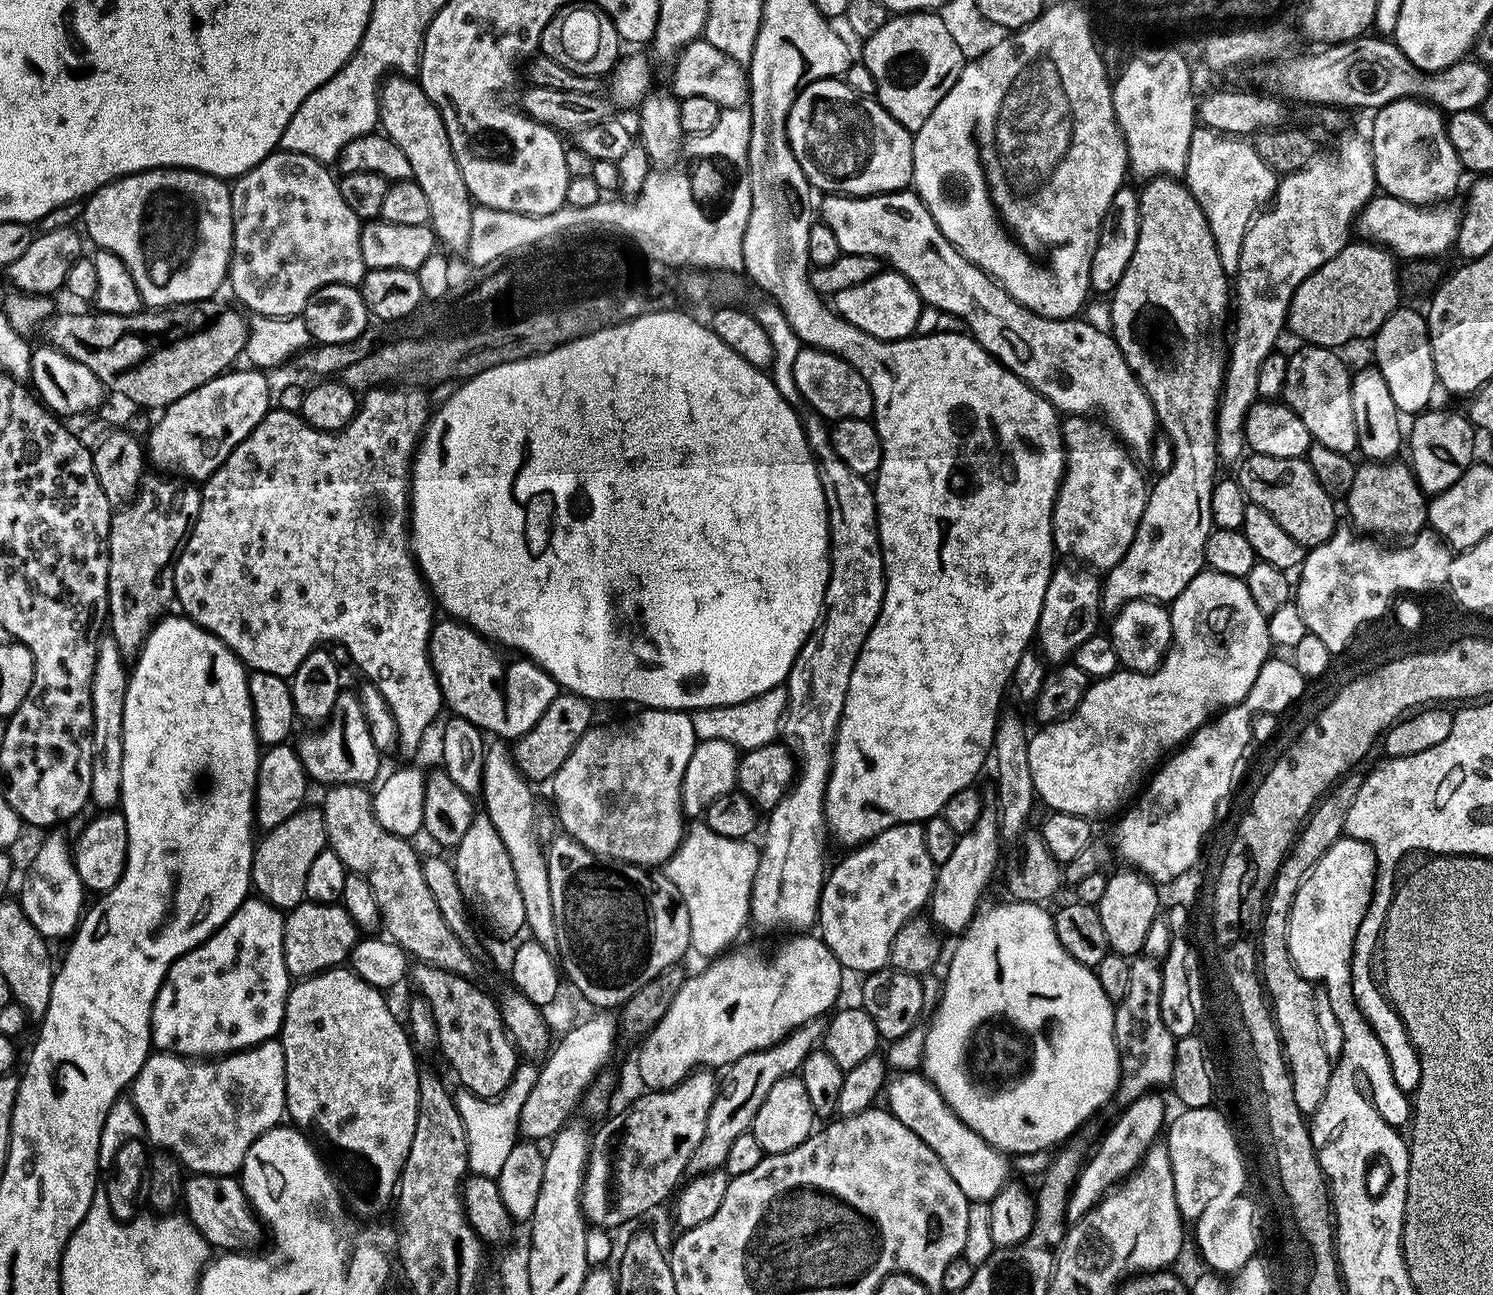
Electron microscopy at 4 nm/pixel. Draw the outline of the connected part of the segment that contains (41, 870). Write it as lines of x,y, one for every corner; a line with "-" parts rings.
48,834
40,844
40,849
32,856
32,865
28,868
28,877
20,888
18,899
26,918
42,934
45,940
55,941
55,936
71,937
75,933
76,926
80,922
85,911
84,896
86,889
80,881
80,875
74,863
74,852
60,836

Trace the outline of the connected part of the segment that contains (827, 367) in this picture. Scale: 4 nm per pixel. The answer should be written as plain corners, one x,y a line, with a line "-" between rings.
804,346
799,350
801,352
792,360
792,380
811,411
817,412
828,422
846,418
867,420
873,415
870,386
866,378
850,366
850,362
832,352
823,352
821,348

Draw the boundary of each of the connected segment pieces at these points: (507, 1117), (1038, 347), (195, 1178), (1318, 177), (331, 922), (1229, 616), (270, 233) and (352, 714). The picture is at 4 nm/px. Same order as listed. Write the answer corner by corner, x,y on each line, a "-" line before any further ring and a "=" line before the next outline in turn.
524,1066
517,1067
510,1086
506,1086
502,1095
493,1096
490,1100
475,1096
467,1090
455,1093
456,1109
462,1118
468,1139
468,1171
471,1175
499,1177
506,1157
518,1142
522,1106
526,1103
530,1090
534,1090
534,1082
538,1082
539,1073
539,1067
536,1066
528,1069
524,1069
=
901,190
898,192
883,192
881,196
842,196
839,194
828,194
823,197
824,201
819,201
818,216
826,226
830,226
830,230
834,230
835,236
838,238
838,246
841,253
844,254
866,254
867,256
875,256
889,260
891,267
895,271
901,272
906,279
914,286
914,290
920,295
921,301
927,307
938,308
941,313
957,316
962,323
968,324
967,331
971,333
974,339
987,350
989,356
993,356
1003,368
1008,368
1018,377
1019,380
1026,381
1034,391
1042,398
1046,398
1052,403
1057,413
1067,414
1068,416
1086,416
1091,417
1095,414
1102,418
1103,423
1116,433
1121,444
1132,453
1133,457
1140,462
1151,461
1152,443
1155,442
1158,435
1158,425
1156,423
1156,411
1150,402
1150,398
1146,394
1146,390
1137,380
1136,375
1130,370
1130,366
1126,362
1126,358
1122,354
1122,350
1118,350
1116,340
1112,337
1111,331
1095,328
1092,324
1087,324
1084,318
1073,318
1071,320
1051,320
1045,316
1039,316
1031,312
1029,308
1023,308
1018,301
1010,298
1007,290
996,283
991,276
987,276
981,268
970,263
961,252
952,245
946,238
946,234
942,234
942,230
938,230
938,222
934,222
934,218
930,214
930,210
926,210
926,206
921,202
920,197
912,190
=
189,1175
182,1184
182,1208
192,1225
213,1249
252,1250
260,1240
261,1221
253,1212
252,1203
246,1198
244,1188
235,1175
=
1348,136
1345,140
1340,140
1336,144
1333,152
1321,151
1312,157
1312,161
1308,163
1302,170
1287,173
1279,181
1276,187
1275,196
1270,203
1255,217
1252,223
1245,230
1245,237
1242,238
1241,253
1238,254
1238,268
1234,275
1234,316
1236,312
1236,337
1232,340
1232,352
1230,348
1230,359
1227,361
1224,369
1224,386
1220,390
1220,405
1216,407
1216,445
1218,446
1218,454
1221,461
1233,460
1239,461
1245,455
1246,445
1244,443
1244,423
1246,422
1246,414
1252,409
1253,404
1258,400
1258,370
1262,366
1262,362
1266,362
1266,358
1277,347
1276,339
1283,333
1286,328
1288,319
1288,307
1294,298
1294,290
1298,290
1298,286
1302,286
1302,282
1306,282
1306,278
1310,278
1310,274
1314,274
1314,270
1318,270
1318,266
1322,266
1326,262
1330,262
1330,258
1334,258
1334,254
1338,254
1338,250
1342,250
1344,245
1349,243
1351,232
1354,232
1354,225
1357,223
1361,210
1365,208
1368,201
1377,195
1378,185
1376,183
1376,171
1374,170
1374,162
1372,161
1372,149
1369,141
1364,140
1360,136
=
305,902
291,909
284,918
284,961
289,977
316,976
329,968
339,968
352,955
358,929
350,914
339,903
=
1201,570
1192,579
1190,586
1186,586
1186,590
1182,590
1182,594
1178,594
1178,598
1171,601
1170,611
1172,613
1172,644
1168,648
1168,653
1165,654
1164,660
1153,672
1117,670
1111,672
1109,676
1093,679
1088,685
1078,710
1074,710
1064,720
1043,725
1039,729
1040,733
1037,736
1035,733
1029,739
1028,757
1030,758
1030,774
1036,787
1036,794
1039,799
1048,805
1052,812
1078,814
1079,816
1087,816
1089,818
1108,816
1111,812
1116,811
1116,813
1119,813
1121,809
1135,801
1138,793
1145,787
1150,773
1169,753
1181,747
1188,737
1194,735
1203,724
1208,723
1209,720
1223,712
1224,709
1233,708
1235,704
1241,704
1246,698
1250,686
1254,686
1254,678
1258,678
1258,670
1262,670
1265,660
1269,659
1270,656
1270,652
1268,652
1270,641
1267,632
1269,617
1264,616
1262,610
1258,610
1258,606
1254,603
1254,598
1250,598
1250,590
1247,583
1241,577
1211,570
=
273,150
264,157
262,162
255,164
249,172
245,172
231,185
232,261
228,267
227,283
230,288
232,284
233,294
249,308
249,313
257,316
300,316
308,299
318,290
322,290
322,286
327,284
351,284
356,286
364,279
366,269
362,262
362,242
360,241
360,225
362,221
359,216
354,214
354,210
350,210
350,206
346,206
337,177
335,175
332,177
328,171
329,169
325,165
318,163
317,160
310,158
306,154
=
348,690
341,691
337,698
335,711
319,730
321,732
312,732
309,736
302,737
300,744
298,743
304,771
313,781
321,780
324,786
336,784
368,786
381,775
382,754
374,746
374,741
370,739
370,730
362,714
359,695
352,693
351,696

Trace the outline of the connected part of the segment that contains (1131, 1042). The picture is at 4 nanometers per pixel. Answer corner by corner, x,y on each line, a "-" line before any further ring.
1136,958
1130,963
1130,983
1126,998
1118,1001
1114,1008
1114,1038
1120,1055
1121,1101
1137,1100
1147,1092
1171,1085
1174,1074
1174,1054
1177,1037
1166,1030
1162,1022
1162,978
1161,965
1149,958

